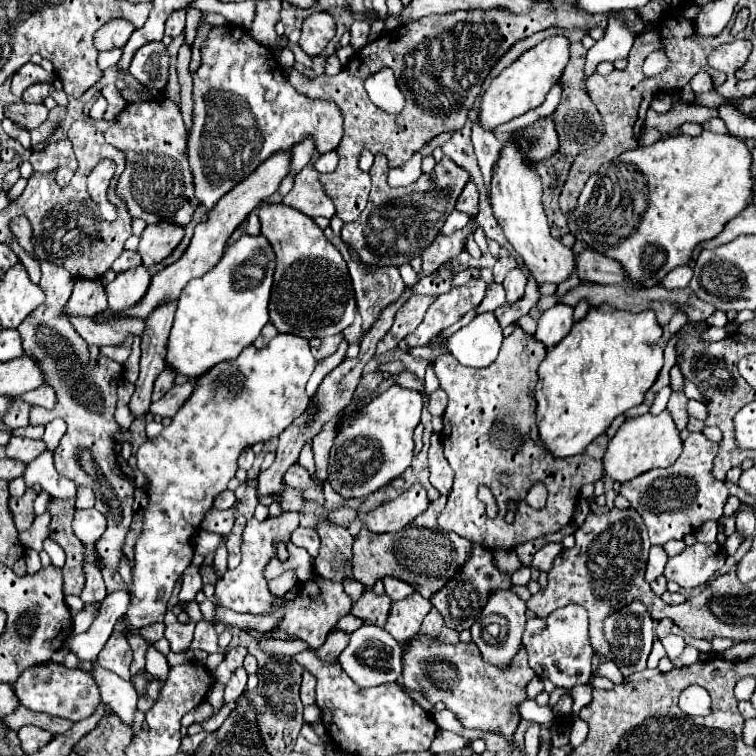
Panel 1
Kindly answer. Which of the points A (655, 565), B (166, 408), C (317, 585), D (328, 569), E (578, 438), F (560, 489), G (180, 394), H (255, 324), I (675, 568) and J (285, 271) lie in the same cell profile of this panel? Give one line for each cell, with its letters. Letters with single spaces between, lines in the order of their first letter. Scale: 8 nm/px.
A
B G
C
D
E
F
H
I
J

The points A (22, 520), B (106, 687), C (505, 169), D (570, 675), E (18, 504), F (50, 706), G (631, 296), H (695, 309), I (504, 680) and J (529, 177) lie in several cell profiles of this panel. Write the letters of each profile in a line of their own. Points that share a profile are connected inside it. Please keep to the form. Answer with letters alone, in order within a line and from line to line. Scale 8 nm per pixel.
A E
B
C J
D
F
G H
I

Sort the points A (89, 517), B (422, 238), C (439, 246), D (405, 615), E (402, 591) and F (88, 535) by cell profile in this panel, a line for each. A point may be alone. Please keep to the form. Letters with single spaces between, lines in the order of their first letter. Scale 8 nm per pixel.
A F
B
C
D
E

